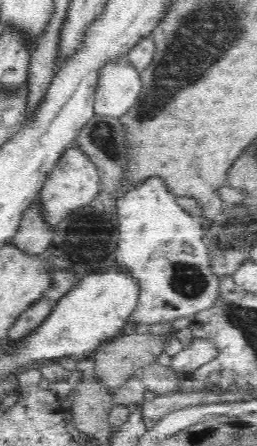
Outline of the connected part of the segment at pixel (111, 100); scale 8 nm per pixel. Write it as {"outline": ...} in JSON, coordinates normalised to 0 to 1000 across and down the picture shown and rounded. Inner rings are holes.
{"outline":[[[490,128],[420,139],[381,164],[370,256],[455,267],[482,260],[537,233],[553,202],[545,159]]]}

